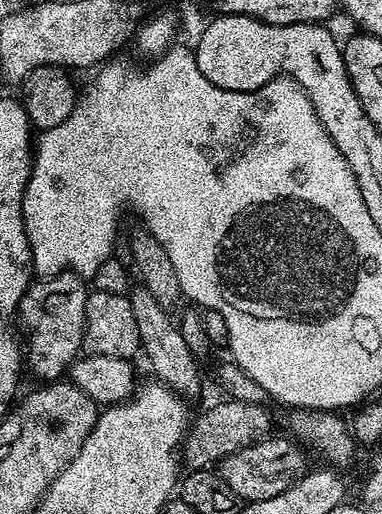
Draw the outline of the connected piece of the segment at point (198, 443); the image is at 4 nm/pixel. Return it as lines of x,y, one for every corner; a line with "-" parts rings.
224,399
221,405
216,405
213,409
208,409
200,417
200,422
193,424
189,428
182,442
182,461
188,464
189,470
206,469
215,466
221,458
229,456
232,452
238,451
240,448
246,448
253,442
262,441
269,436
273,431
272,417
264,410
263,404
252,405
248,401
234,401

